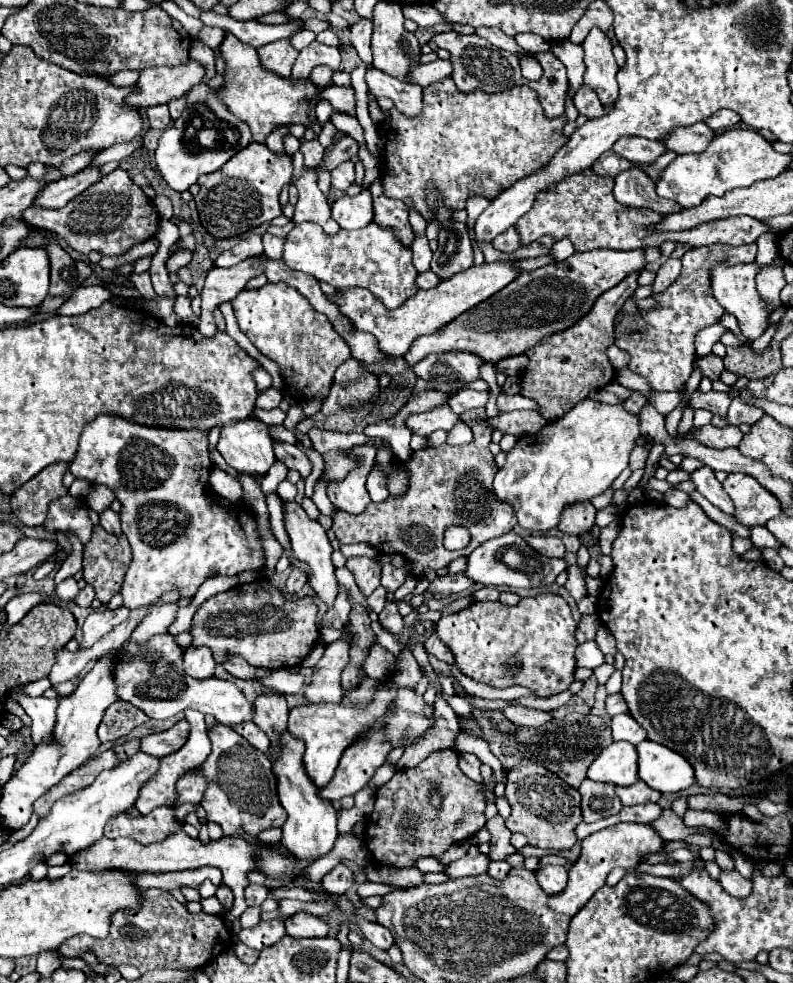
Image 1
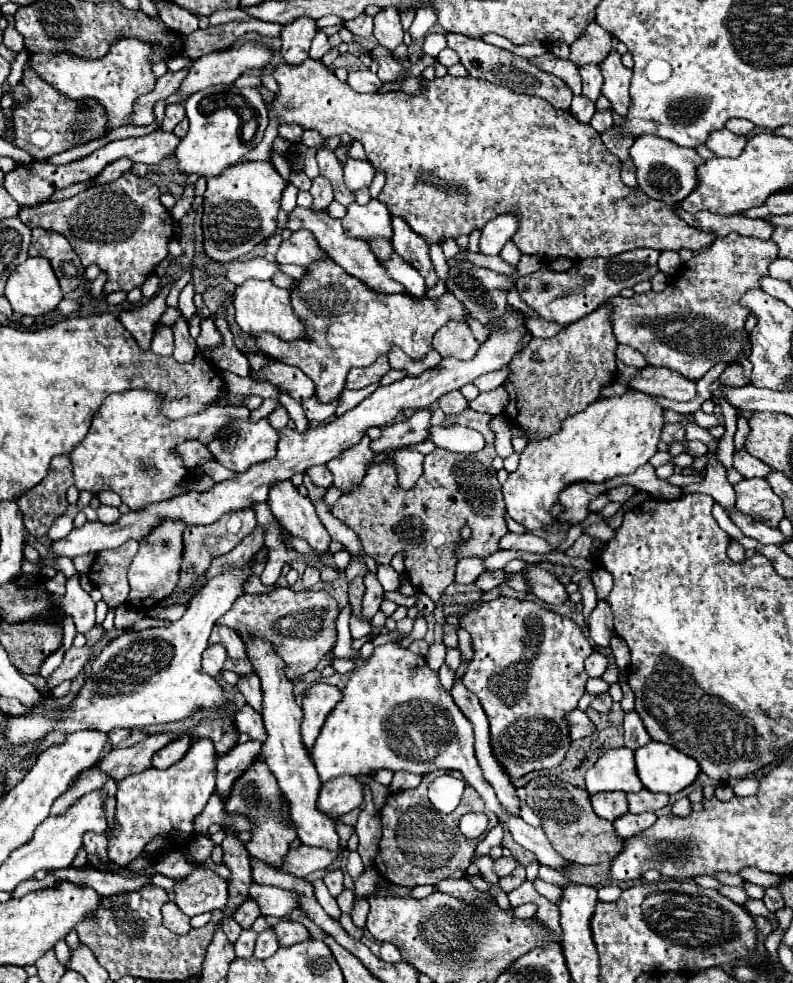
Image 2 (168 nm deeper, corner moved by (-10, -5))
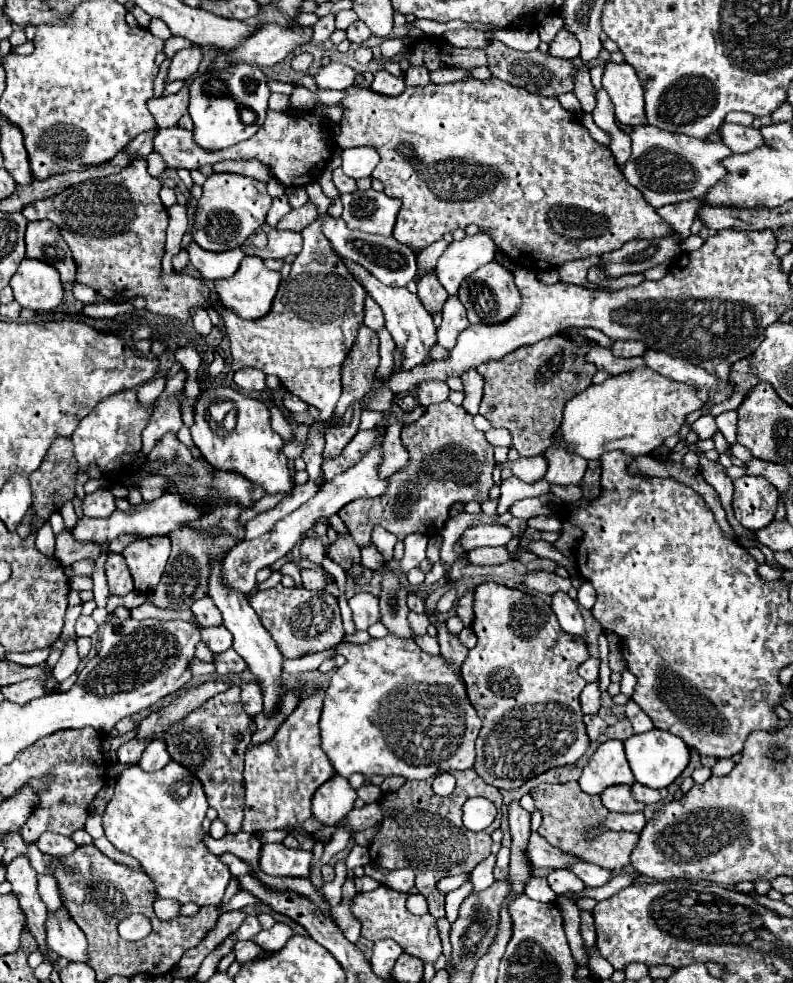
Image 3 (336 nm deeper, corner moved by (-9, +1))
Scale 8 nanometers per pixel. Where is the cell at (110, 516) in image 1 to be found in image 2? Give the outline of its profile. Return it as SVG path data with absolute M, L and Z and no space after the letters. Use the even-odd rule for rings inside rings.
M100 506L96 514L98 514L98 520L104 524L114 524L120 518L118 508L112 508L112 506Z

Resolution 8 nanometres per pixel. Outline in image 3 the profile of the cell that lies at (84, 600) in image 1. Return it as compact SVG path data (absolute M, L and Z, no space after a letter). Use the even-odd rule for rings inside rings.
M79 616L75 624L77 636L93 636L97 632L97 622L91 616Z

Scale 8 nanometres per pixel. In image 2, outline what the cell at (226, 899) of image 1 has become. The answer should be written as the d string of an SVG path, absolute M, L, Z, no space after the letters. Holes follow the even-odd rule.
M254 900L242 902L242 904L236 908L236 912L232 914L232 918L234 918L242 928L250 928L252 922L254 922L258 916L260 916L260 908L258 908L258 904L256 904Z

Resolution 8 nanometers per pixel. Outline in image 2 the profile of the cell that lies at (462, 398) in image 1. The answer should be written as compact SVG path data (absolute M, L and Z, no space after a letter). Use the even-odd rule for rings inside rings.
M454 390L454 392L448 392L444 394L444 398L440 398L440 408L446 412L446 414L462 414L464 410L468 410L468 400L462 396L460 390Z

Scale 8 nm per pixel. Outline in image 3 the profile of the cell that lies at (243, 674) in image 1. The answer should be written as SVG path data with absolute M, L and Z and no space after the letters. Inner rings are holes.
M203 596L203 598L195 600L193 606L191 606L191 610L193 610L193 614L197 616L199 624L205 626L205 628L209 628L209 626L219 626L219 624L223 622L221 616L219 616L219 610L215 608L215 604L213 604L213 600L211 600L209 596Z

